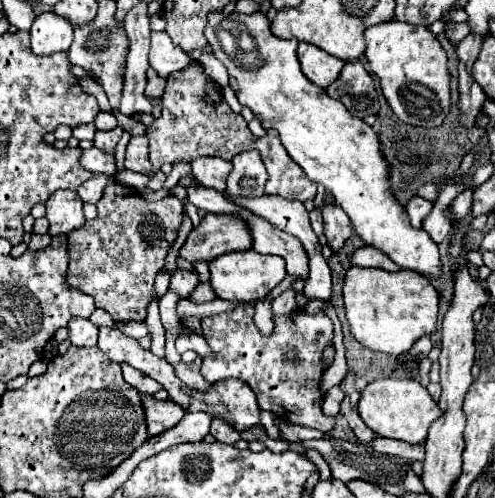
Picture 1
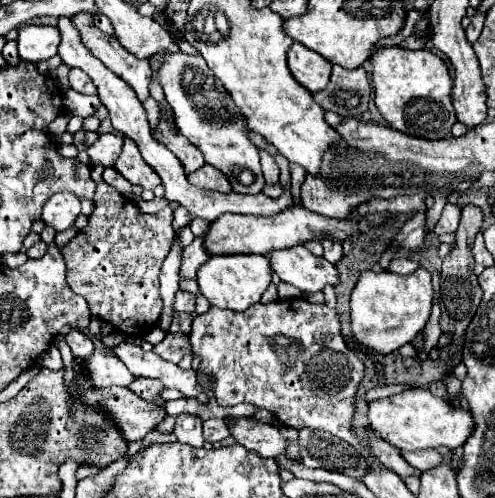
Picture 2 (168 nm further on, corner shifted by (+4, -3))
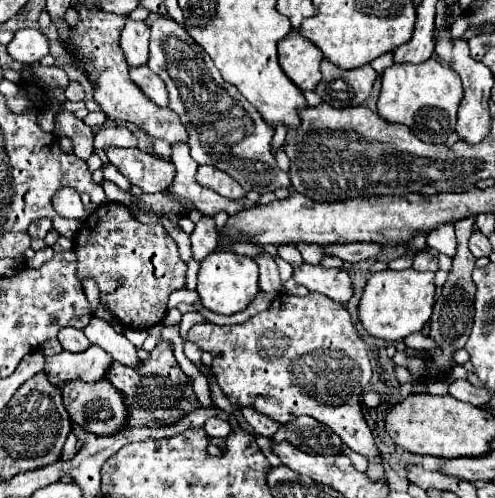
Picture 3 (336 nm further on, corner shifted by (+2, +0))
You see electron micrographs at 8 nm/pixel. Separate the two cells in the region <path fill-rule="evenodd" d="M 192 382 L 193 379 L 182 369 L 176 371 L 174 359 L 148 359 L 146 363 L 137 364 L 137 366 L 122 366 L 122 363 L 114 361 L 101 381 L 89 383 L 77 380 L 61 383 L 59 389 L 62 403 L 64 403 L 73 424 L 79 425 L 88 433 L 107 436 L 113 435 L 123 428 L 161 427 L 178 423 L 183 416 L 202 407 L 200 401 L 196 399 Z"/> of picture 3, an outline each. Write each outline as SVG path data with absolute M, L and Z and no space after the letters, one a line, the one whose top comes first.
M148 359L137 366L122 366L122 363L114 361L106 371L105 379L124 396L127 429L176 424L183 416L202 407L192 389L193 379L182 369L176 371L174 359Z
M105 378L92 383L81 380L61 383L59 389L62 403L64 403L72 423L79 425L84 431L94 433L94 435L107 436L125 428L127 410L124 396Z

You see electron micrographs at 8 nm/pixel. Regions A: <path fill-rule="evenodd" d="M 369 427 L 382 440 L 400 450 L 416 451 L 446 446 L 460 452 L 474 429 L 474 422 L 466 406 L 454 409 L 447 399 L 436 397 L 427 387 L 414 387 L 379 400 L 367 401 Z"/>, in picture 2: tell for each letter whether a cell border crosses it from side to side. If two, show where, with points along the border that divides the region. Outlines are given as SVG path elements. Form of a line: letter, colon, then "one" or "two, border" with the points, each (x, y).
A: one

